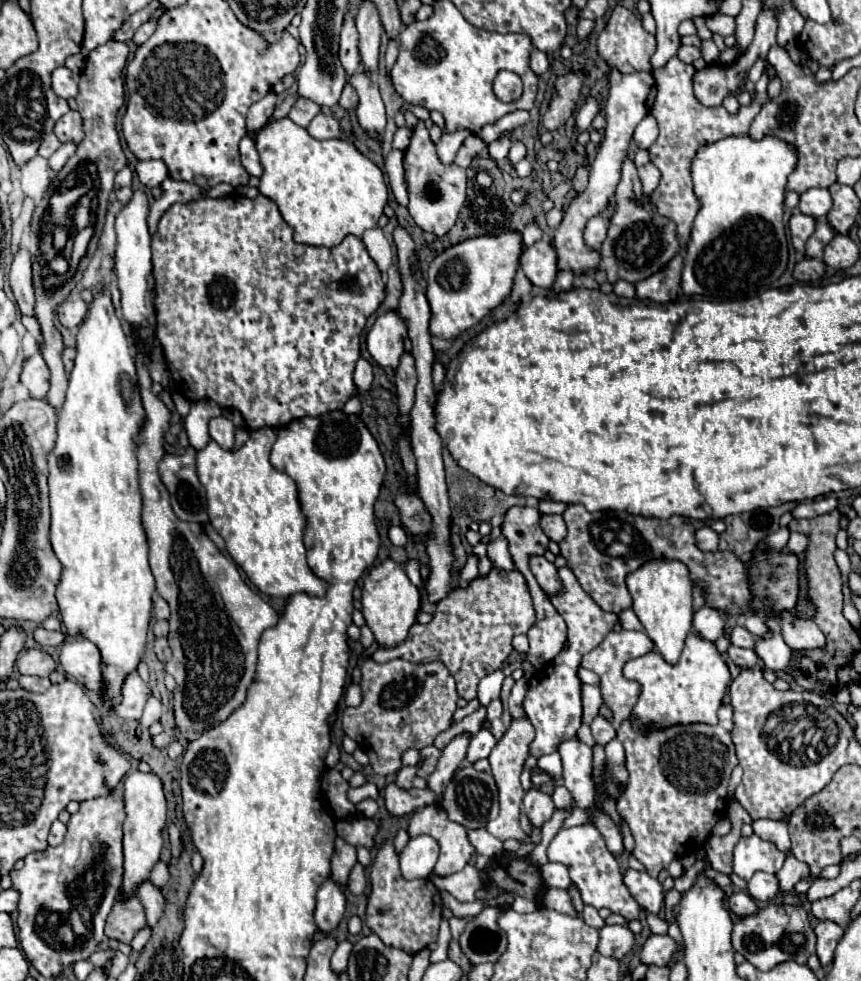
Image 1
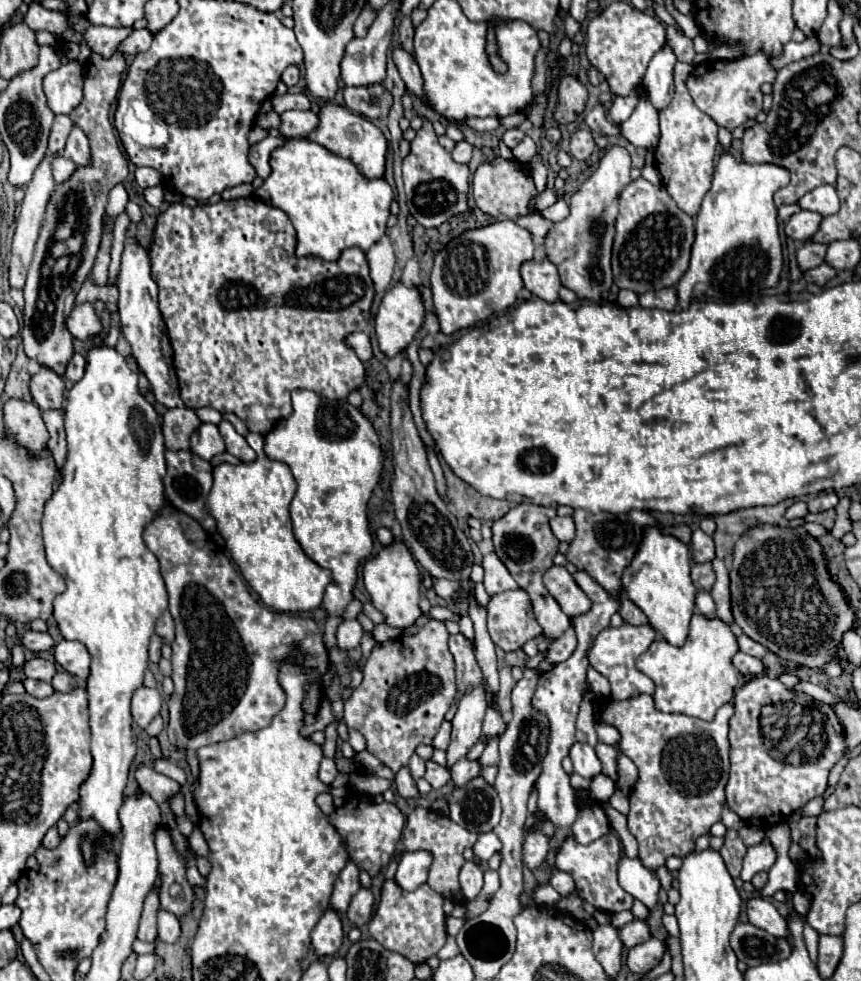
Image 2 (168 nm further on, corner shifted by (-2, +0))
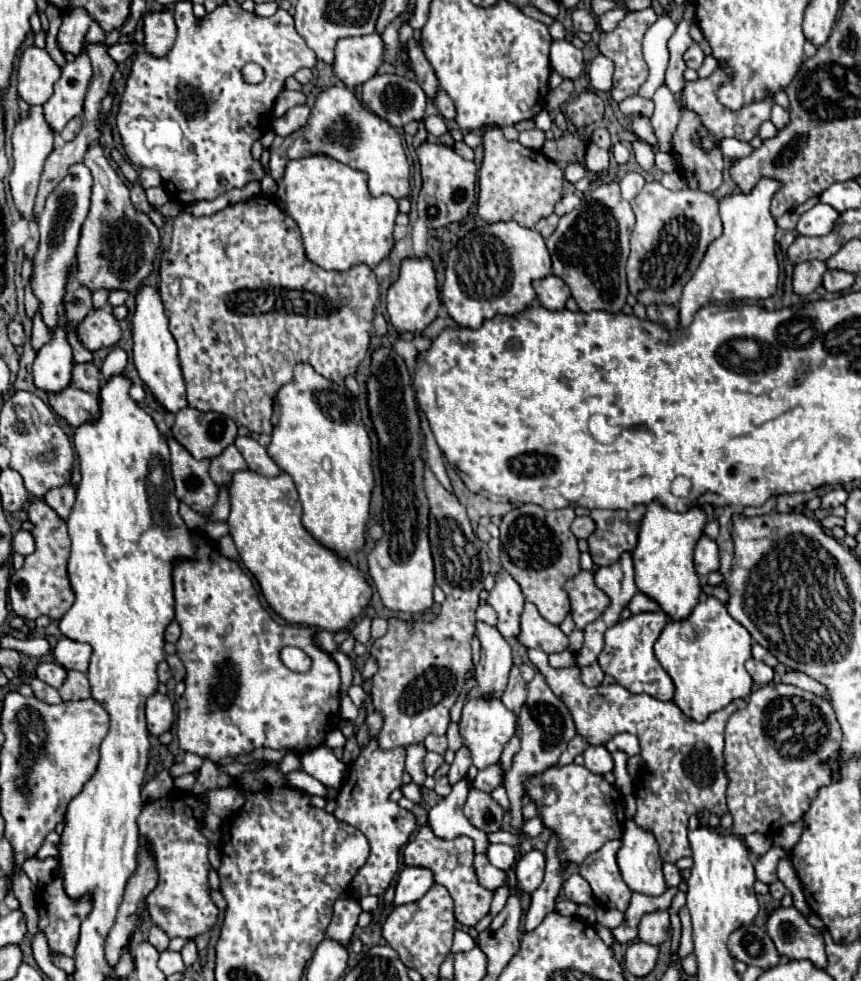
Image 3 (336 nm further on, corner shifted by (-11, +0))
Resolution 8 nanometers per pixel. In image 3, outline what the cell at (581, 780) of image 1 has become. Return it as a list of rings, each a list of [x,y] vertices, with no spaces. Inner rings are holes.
[[[588,746],[582,756],[586,760],[584,766],[594,774],[606,774],[606,772],[614,770],[612,754],[604,746]]]

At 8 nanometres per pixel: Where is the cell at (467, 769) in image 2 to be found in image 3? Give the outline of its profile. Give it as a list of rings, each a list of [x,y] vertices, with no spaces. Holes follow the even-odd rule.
[[[462,778],[458,784],[452,786],[450,796],[440,800],[430,810],[428,826],[432,826],[432,832],[444,840],[452,840],[456,836],[470,836],[476,844],[476,854],[480,854],[488,848],[488,840],[486,834],[482,830],[476,830],[462,812],[468,792],[470,792],[470,782]]]

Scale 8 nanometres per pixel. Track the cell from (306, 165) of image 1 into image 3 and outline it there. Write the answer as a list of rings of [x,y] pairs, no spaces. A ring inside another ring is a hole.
[[[308,156],[288,162],[284,178],[278,182],[278,194],[276,194],[278,206],[298,224],[308,260],[324,270],[344,272],[356,264],[376,268],[390,254],[394,246],[392,230],[394,230],[394,218],[398,214],[398,202],[386,194],[380,198],[372,198],[366,180],[368,176],[364,172],[352,170],[350,166],[340,164],[328,156]]]

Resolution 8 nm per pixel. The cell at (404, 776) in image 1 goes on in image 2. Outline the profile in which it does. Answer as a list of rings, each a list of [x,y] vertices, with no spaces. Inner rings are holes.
[[[413,754],[411,760],[409,760],[409,764],[407,764],[407,768],[411,770],[413,780],[419,780],[419,778],[423,778],[423,774],[425,774],[425,760],[421,760],[417,754]]]

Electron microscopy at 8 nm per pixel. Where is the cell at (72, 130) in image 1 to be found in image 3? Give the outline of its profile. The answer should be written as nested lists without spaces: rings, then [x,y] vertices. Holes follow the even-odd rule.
[[[102,146],[88,148],[84,164],[92,170],[94,188],[90,212],[82,226],[82,238],[78,246],[76,280],[90,292],[104,288],[108,292],[126,290],[130,294],[136,294],[144,280],[152,274],[156,252],[160,246],[158,228],[148,218],[148,214],[132,206],[130,192],[124,180],[110,166],[110,160]]]

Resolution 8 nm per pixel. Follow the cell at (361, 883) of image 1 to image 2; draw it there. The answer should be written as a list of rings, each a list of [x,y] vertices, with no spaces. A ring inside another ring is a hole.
[[[365,886],[359,888],[359,892],[351,898],[349,910],[347,910],[347,918],[355,924],[361,926],[371,918],[371,910],[373,910],[373,892]]]

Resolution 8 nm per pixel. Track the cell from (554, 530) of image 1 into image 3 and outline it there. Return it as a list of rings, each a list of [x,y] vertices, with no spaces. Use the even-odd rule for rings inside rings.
[[[578,516],[572,522],[572,532],[574,532],[576,538],[588,538],[594,528],[596,528],[596,524],[594,524],[594,520],[590,516]]]

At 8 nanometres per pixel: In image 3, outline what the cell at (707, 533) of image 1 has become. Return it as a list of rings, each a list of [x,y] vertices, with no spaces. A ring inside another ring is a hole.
[[[702,534],[702,538],[698,540],[698,544],[694,548],[694,568],[700,578],[706,578],[710,572],[720,568],[718,554],[720,554],[720,550],[718,550],[716,542]]]

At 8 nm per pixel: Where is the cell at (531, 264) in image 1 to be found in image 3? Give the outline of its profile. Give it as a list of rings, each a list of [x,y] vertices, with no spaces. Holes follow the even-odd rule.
[[[546,276],[542,280],[536,280],[534,290],[546,310],[564,310],[564,304],[570,298],[568,286],[558,276]]]

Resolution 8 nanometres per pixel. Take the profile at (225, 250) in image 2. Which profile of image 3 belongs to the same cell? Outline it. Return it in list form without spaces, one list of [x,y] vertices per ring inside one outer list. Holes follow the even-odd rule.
[[[262,194],[254,196],[252,200],[232,204],[230,208],[224,208],[222,212],[214,214],[212,218],[208,218],[208,216],[194,218],[194,216],[182,212],[174,220],[172,244],[164,252],[164,258],[162,258],[162,264],[160,264],[160,298],[162,298],[162,304],[164,304],[164,312],[170,320],[170,332],[174,336],[176,344],[178,344],[178,358],[180,358],[180,368],[182,368],[182,376],[184,376],[184,382],[186,382],[188,406],[192,406],[196,410],[202,410],[202,412],[210,412],[210,410],[220,412],[220,414],[232,418],[238,426],[244,426],[244,428],[248,428],[250,432],[256,432],[256,434],[270,434],[272,432],[272,424],[270,424],[272,402],[274,402],[274,396],[280,390],[280,386],[292,380],[294,364],[306,362],[316,372],[320,372],[324,378],[328,378],[336,384],[342,384],[346,376],[352,376],[356,372],[356,366],[368,354],[370,328],[372,328],[372,318],[374,318],[374,304],[376,304],[378,296],[380,296],[378,278],[374,276],[374,272],[366,264],[358,264],[358,266],[350,268],[348,272],[326,272],[326,270],[318,268],[316,264],[312,264],[304,256],[304,246],[302,246],[302,238],[300,238],[300,230],[298,230],[296,222],[288,214],[284,214],[270,198],[266,198]],[[246,206],[260,208],[260,210],[248,212],[248,210],[244,210]],[[222,340],[234,340],[234,342],[240,340],[242,344],[236,342],[234,350],[220,350],[218,344]]]

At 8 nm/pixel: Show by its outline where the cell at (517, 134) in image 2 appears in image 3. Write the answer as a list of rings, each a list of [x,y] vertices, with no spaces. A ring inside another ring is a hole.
[[[534,128],[534,130],[526,130],[526,132],[520,132],[520,140],[518,140],[522,146],[526,148],[532,148],[532,150],[540,150],[542,144],[546,142],[546,132]]]

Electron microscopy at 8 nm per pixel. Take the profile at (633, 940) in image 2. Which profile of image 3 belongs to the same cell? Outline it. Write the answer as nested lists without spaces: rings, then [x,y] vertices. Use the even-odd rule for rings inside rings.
[[[656,910],[652,914],[646,914],[640,922],[640,934],[638,938],[648,944],[662,944],[668,938],[670,932],[670,914],[668,910]]]

